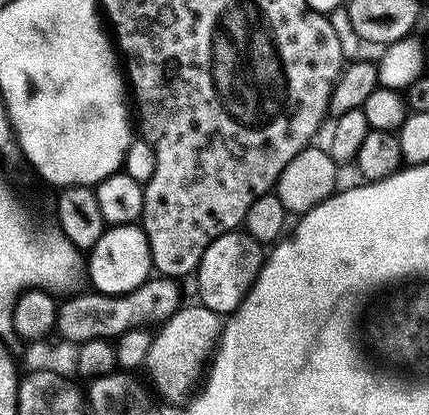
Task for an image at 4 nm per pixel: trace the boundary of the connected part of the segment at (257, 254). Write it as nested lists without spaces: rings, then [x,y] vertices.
[[[245,230],[226,231],[220,237],[216,237],[210,242],[208,249],[204,249],[204,253],[196,263],[201,306],[212,309],[223,317],[237,311],[258,279],[263,262],[263,244],[256,242],[251,235],[246,234]]]

